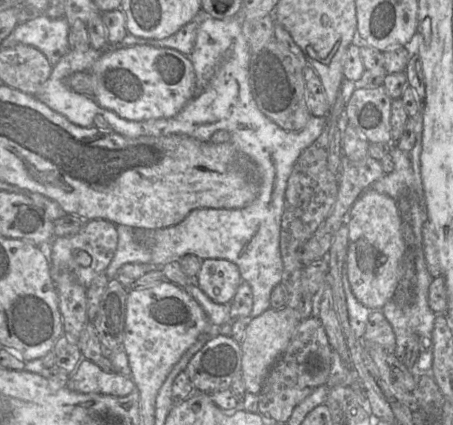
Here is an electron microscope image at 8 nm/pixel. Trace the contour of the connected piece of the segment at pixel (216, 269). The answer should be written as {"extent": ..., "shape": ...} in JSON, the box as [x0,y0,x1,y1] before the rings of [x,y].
{"extent":[195,259,242,304],"shape":[[[206,259],[195,278],[199,288],[217,304],[230,304],[242,278],[239,268],[227,259]]]}

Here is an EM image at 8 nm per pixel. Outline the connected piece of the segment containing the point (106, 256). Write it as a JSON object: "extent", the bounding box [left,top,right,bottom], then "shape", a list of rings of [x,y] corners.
{"extent":[49,220,118,288],"shape":[[[104,220],[85,221],[82,229],[73,236],[54,237],[49,250],[50,265],[70,272],[83,287],[88,288],[92,281],[105,273],[118,246],[117,225]]]}

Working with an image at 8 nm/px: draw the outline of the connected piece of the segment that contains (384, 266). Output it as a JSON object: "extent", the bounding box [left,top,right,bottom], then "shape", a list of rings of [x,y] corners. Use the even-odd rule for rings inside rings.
{"extent":[345,189,406,310],"shape":[[[372,189],[364,191],[352,205],[347,219],[348,248],[345,270],[357,300],[371,310],[381,310],[394,299],[406,255],[403,219],[397,202]]]}

